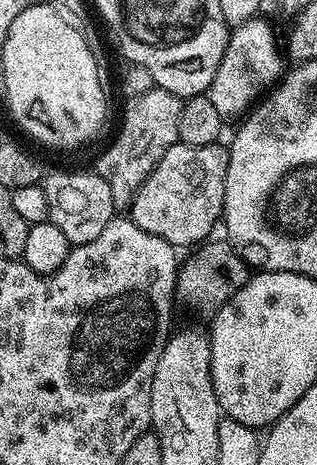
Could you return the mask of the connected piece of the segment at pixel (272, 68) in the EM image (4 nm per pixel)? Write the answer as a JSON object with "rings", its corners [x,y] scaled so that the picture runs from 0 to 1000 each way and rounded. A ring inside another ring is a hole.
{"rings":[[[789,41],[773,54],[738,60],[719,77],[710,118],[653,194],[656,209],[700,258],[763,254],[890,168],[896,125],[886,127],[880,118],[858,62],[826,41]]]}

